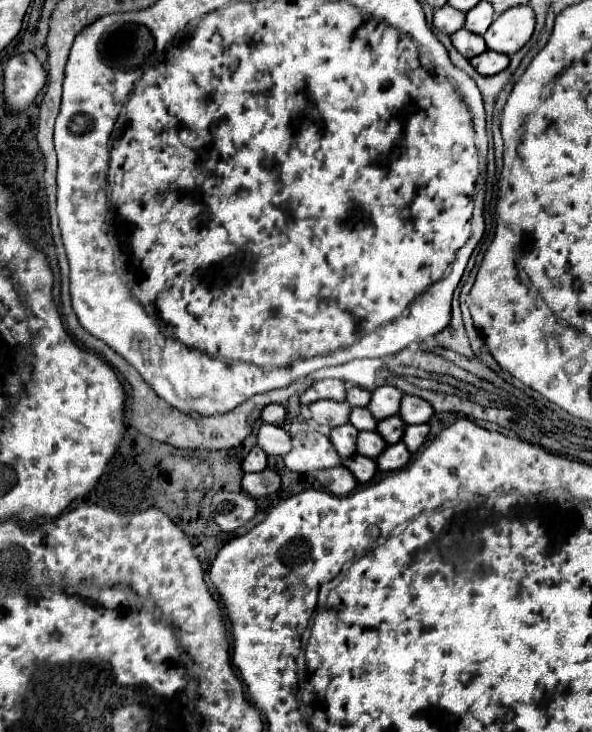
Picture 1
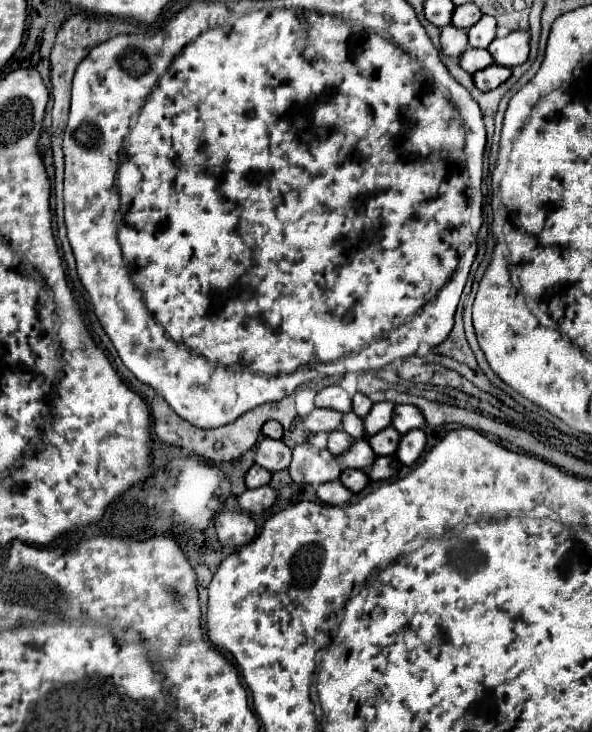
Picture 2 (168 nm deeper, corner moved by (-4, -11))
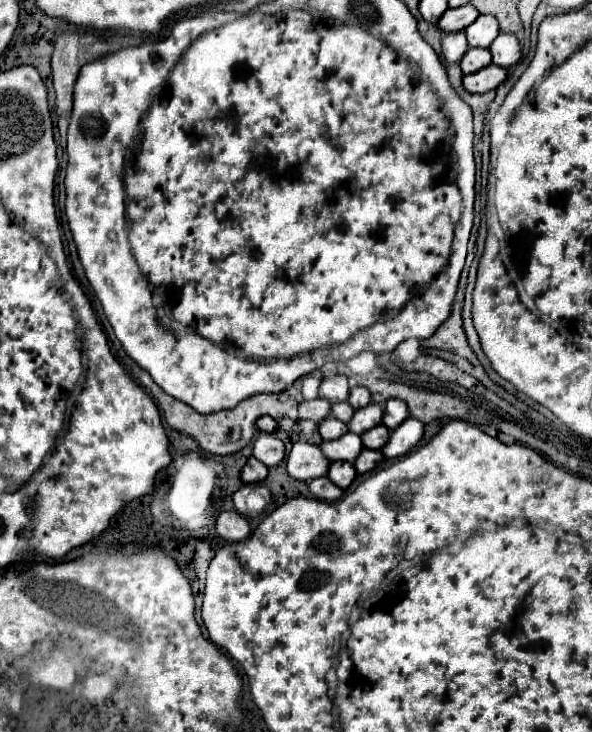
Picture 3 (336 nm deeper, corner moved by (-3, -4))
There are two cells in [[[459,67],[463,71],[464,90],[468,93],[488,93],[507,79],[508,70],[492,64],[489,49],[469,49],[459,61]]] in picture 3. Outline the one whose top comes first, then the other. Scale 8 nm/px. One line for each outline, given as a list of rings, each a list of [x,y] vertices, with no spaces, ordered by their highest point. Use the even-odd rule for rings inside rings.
[[[471,48],[466,55],[459,61],[459,67],[463,74],[469,75],[476,73],[479,69],[492,64],[491,53],[489,49]]]
[[[490,64],[484,69],[479,69],[476,73],[463,74],[464,90],[473,94],[493,91],[507,79],[507,72],[508,70],[504,67]]]

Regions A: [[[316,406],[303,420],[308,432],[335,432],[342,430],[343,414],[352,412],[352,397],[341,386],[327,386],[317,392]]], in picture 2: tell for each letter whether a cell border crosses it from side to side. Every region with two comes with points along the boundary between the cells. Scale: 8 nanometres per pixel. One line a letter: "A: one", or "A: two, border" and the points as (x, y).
A: two, border (316, 407), (334, 409), (342, 414)

